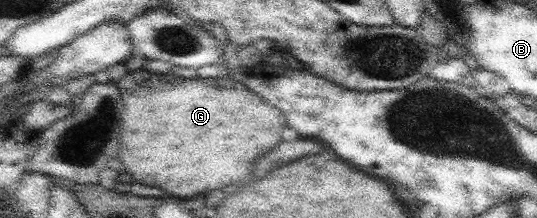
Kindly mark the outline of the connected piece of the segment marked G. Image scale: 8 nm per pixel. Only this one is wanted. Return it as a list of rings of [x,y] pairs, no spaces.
[[[139,68],[115,82],[125,102],[119,144],[119,158],[125,164],[125,170],[133,174],[133,181],[159,186],[179,198],[241,182],[251,174],[255,160],[281,142],[281,134],[288,126],[285,113],[233,76],[189,80],[173,76],[171,72],[157,74]]]

